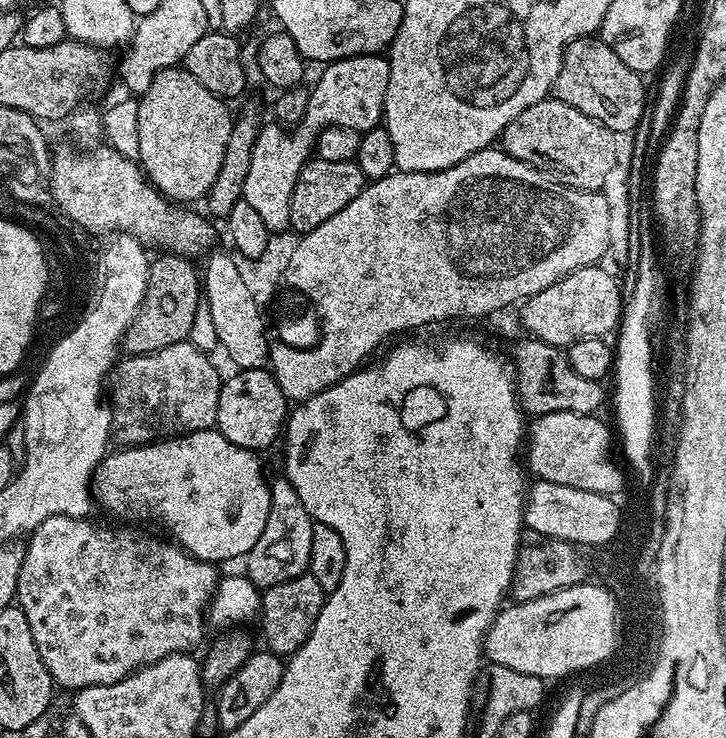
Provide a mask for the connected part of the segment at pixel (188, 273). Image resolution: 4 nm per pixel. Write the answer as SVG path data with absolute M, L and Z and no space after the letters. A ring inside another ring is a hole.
M160 254L152 263L151 287L148 290L147 303L144 312L133 324L128 334L129 357L148 355L162 350L163 347L173 346L189 339L194 312L202 295L202 276L193 261L187 256Z

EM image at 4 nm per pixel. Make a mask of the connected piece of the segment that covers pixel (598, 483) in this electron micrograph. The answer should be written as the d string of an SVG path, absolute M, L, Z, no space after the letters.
M555 412L535 417L526 432L527 471L546 482L558 482L558 486L574 486L574 490L590 490L615 497L616 491L624 484L624 476L612 461L613 429L608 429L600 418L596 414L583 416L577 412Z

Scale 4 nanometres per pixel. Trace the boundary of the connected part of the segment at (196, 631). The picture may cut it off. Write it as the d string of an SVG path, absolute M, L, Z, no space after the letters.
M51 516L46 518L27 537L24 550L22 570L18 570L18 586L16 587L15 603L26 614L26 622L30 622L30 634L34 634L34 646L38 646L38 654L52 676L53 685L71 690L89 688L99 684L113 684L122 678L132 675L137 668L145 664L153 664L170 654L179 652L191 653L192 647L204 636L206 613L212 595L216 592L218 575L217 565L207 560L199 560L185 552L179 544L171 539L159 540L156 536L147 536L144 532L131 532L131 527L111 528L108 524L95 524L92 518L79 520L73 516Z

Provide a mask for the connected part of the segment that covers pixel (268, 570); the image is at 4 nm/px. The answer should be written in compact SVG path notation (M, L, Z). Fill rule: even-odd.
M280 478L277 484L275 481L271 489L270 514L266 518L266 530L262 530L262 538L254 542L246 557L246 575L261 590L278 586L278 582L286 582L308 572L310 538L314 523L306 506L302 506L302 498L298 498L294 486L288 483L287 479Z

